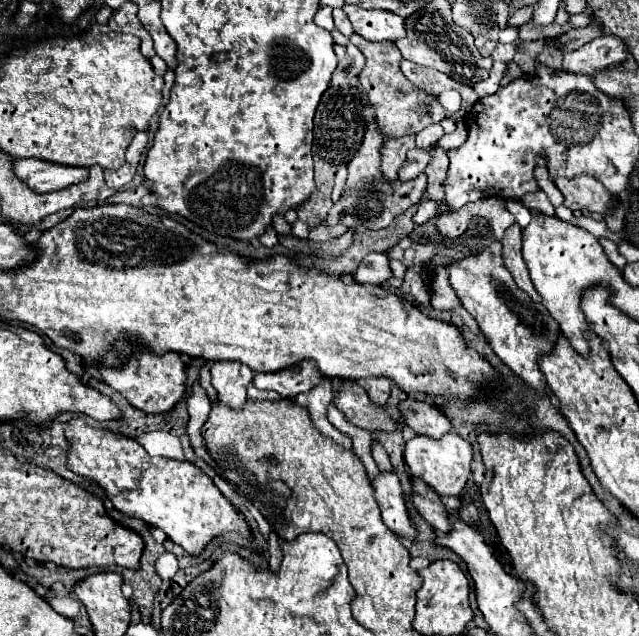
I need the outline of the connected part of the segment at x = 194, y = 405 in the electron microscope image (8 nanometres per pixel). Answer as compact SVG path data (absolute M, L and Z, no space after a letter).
M194 383L192 397L188 399L188 415L190 415L190 421L188 421L186 433L188 433L188 439L192 443L192 449L198 455L206 455L206 441L202 437L202 427L204 427L208 415L210 415L210 409L212 407L210 407L208 395L200 387L200 383Z

